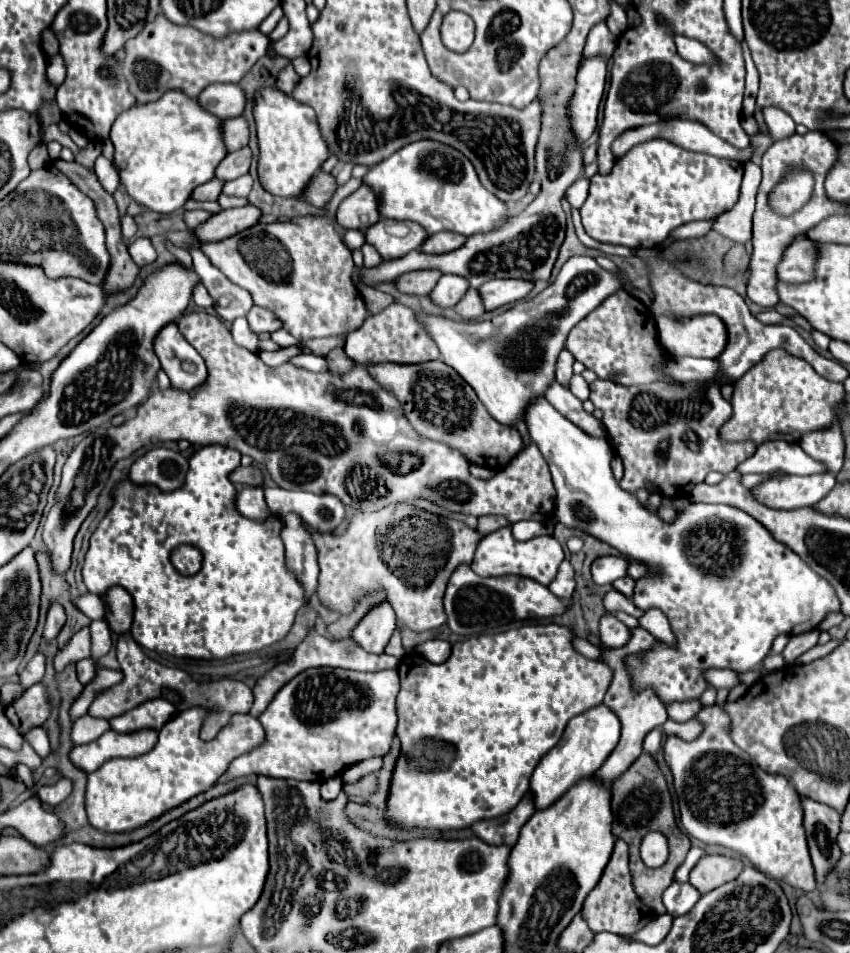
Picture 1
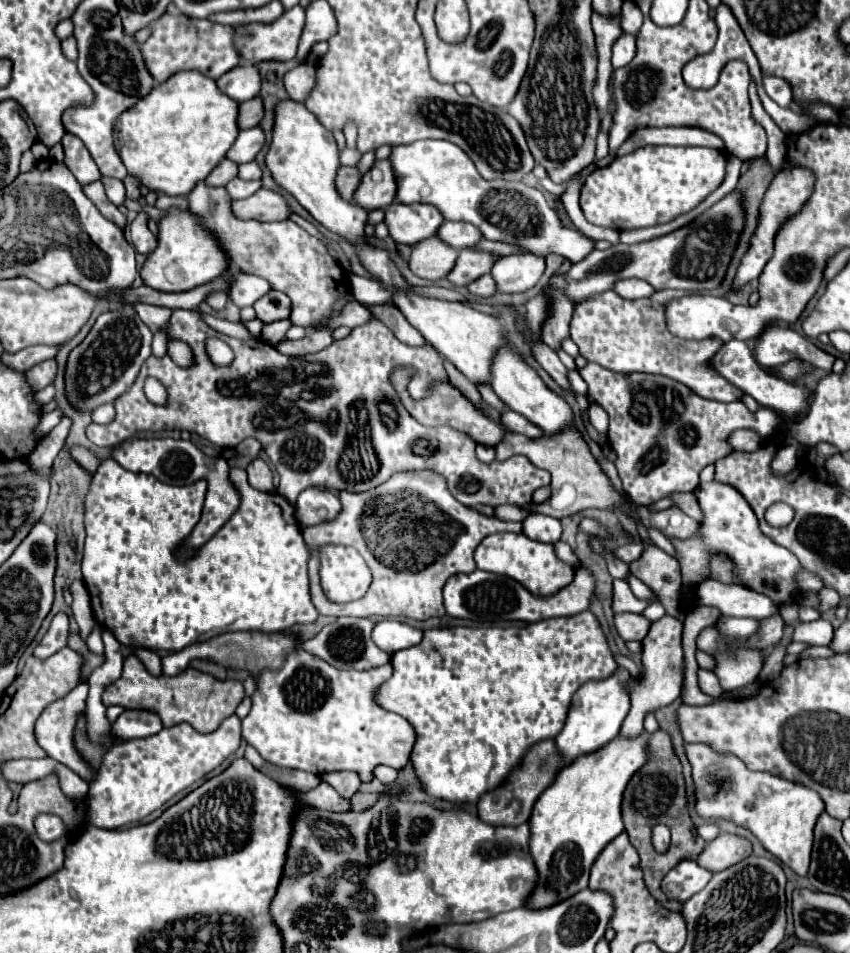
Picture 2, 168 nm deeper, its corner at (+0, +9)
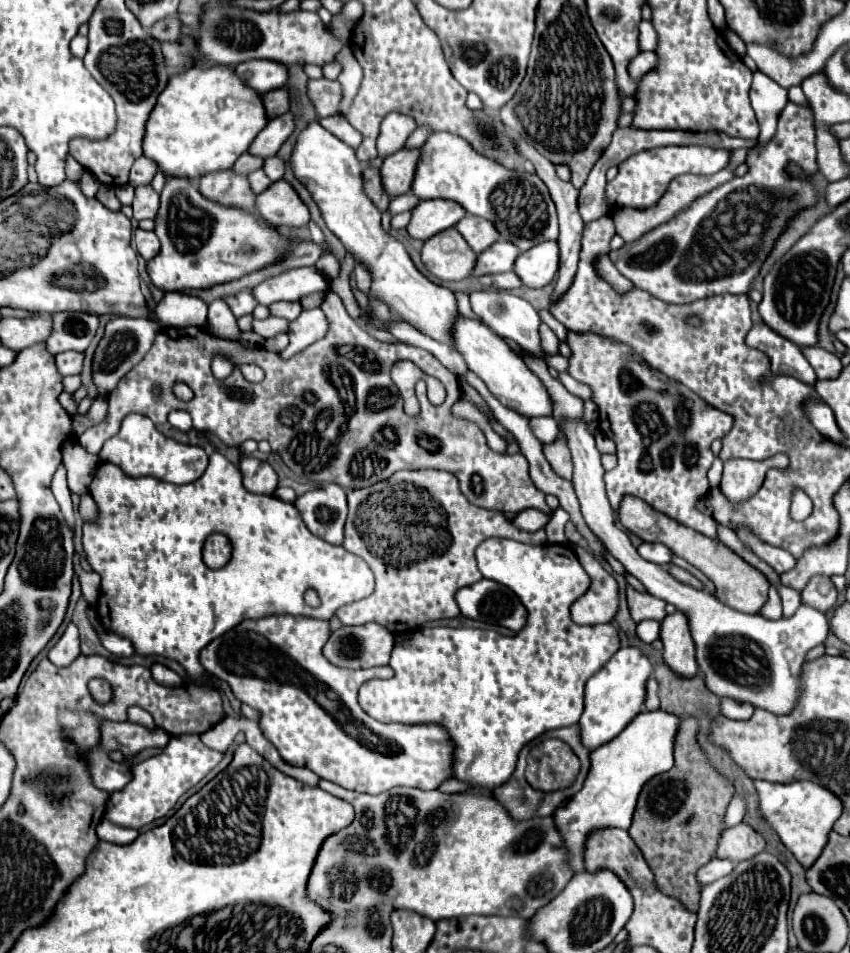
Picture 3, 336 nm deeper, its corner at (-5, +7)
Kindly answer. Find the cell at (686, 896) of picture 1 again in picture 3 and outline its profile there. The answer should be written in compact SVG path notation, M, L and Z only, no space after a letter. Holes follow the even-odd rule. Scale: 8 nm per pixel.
M713 859L711 863L707 863L705 867L701 867L699 871L697 871L697 879L699 879L699 883L701 885L707 885L707 883L713 883L713 881L717 881L717 879L721 879L721 877L725 877L725 875L729 875L731 871L733 871L733 863L731 861L727 861L727 859Z

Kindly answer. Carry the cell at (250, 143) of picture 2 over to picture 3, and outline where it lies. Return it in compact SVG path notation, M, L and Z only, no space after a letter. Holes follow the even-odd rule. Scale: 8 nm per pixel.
M287 111L267 123L267 127L251 143L249 153L265 157L265 159L273 157L293 131L295 131L295 117L291 111Z

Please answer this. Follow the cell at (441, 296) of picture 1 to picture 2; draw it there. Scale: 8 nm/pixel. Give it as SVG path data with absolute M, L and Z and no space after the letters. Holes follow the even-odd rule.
M464 249L460 251L454 269L446 275L448 281L456 287L466 287L468 283L472 283L474 279L478 279L480 275L488 273L490 267L494 265L496 257L484 251L474 251L474 249Z

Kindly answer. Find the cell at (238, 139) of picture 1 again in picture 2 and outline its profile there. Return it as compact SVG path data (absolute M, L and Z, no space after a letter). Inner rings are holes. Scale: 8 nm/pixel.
M254 97L250 101L240 103L240 109L238 109L238 129L256 127L260 123L262 115L264 115L264 109L262 109L262 99L260 97Z

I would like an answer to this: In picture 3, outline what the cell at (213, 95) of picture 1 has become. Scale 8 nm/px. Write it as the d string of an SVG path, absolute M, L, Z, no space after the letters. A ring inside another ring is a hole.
M243 61L235 67L237 75L255 91L267 93L287 83L289 69L277 61Z

